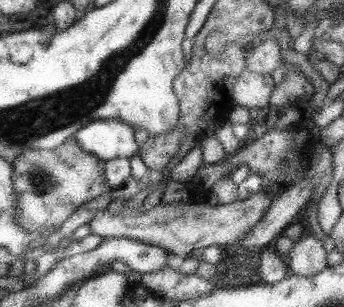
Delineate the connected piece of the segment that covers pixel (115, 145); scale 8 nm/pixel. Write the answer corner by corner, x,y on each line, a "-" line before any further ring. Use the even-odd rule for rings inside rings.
94,120
79,128
72,138
88,154
107,161
112,158
130,158
139,146
133,137
133,128
125,121

